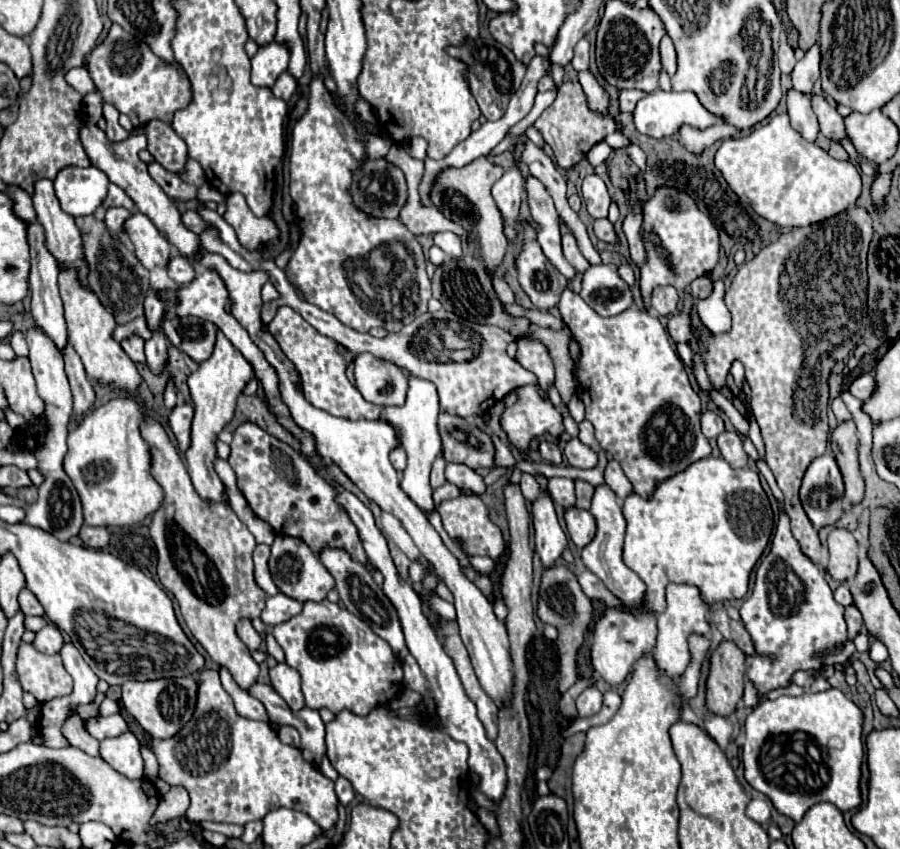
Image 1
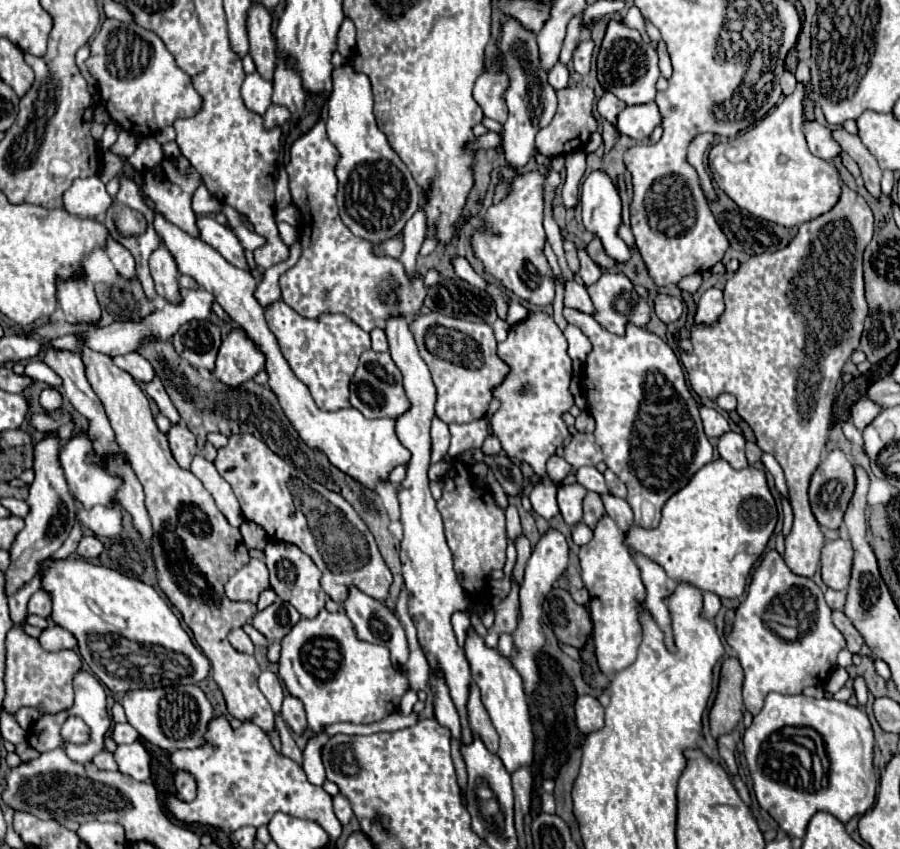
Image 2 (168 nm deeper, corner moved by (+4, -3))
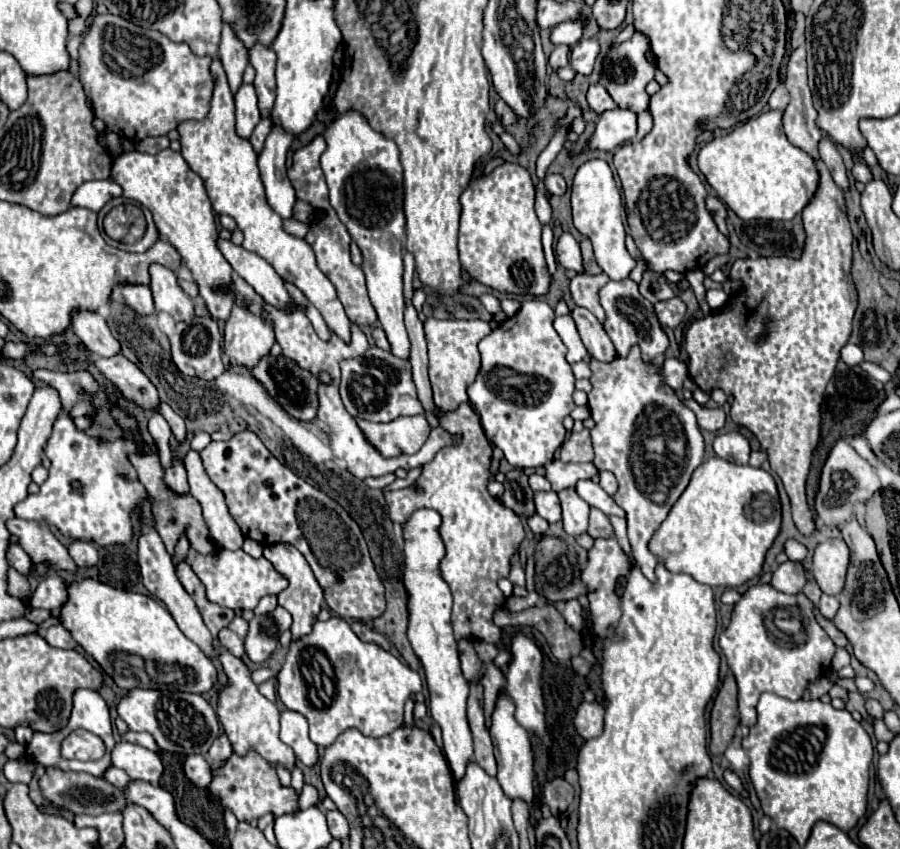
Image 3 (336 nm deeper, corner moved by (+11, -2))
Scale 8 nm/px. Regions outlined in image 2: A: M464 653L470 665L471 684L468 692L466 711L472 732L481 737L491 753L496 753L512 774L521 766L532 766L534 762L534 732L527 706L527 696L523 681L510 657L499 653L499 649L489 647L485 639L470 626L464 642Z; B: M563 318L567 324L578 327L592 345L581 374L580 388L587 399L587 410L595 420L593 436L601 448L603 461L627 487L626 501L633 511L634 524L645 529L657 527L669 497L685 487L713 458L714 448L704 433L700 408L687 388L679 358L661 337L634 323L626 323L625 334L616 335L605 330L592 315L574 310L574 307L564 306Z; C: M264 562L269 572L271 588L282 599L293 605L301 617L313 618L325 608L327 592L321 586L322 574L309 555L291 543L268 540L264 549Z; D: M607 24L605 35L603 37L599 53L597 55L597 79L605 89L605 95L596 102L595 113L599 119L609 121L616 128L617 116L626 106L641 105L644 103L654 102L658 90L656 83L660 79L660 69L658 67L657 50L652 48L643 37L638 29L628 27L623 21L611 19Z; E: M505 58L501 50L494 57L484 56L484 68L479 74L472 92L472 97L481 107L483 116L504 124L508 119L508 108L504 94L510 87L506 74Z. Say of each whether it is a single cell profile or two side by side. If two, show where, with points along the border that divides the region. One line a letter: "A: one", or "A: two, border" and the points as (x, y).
A: two, border (471, 680), (479, 689), (481, 702), (498, 735), (497, 753)
B: one
C: one
D: two, border (606, 92), (612, 92), (626, 105)
E: one

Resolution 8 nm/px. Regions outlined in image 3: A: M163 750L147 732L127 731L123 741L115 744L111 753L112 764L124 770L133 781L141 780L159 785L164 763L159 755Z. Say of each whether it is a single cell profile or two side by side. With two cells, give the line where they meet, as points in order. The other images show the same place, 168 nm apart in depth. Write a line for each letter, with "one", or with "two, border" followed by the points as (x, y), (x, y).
A: two, border (123, 741), (127, 740), (131, 743), (137, 743), (158, 755)

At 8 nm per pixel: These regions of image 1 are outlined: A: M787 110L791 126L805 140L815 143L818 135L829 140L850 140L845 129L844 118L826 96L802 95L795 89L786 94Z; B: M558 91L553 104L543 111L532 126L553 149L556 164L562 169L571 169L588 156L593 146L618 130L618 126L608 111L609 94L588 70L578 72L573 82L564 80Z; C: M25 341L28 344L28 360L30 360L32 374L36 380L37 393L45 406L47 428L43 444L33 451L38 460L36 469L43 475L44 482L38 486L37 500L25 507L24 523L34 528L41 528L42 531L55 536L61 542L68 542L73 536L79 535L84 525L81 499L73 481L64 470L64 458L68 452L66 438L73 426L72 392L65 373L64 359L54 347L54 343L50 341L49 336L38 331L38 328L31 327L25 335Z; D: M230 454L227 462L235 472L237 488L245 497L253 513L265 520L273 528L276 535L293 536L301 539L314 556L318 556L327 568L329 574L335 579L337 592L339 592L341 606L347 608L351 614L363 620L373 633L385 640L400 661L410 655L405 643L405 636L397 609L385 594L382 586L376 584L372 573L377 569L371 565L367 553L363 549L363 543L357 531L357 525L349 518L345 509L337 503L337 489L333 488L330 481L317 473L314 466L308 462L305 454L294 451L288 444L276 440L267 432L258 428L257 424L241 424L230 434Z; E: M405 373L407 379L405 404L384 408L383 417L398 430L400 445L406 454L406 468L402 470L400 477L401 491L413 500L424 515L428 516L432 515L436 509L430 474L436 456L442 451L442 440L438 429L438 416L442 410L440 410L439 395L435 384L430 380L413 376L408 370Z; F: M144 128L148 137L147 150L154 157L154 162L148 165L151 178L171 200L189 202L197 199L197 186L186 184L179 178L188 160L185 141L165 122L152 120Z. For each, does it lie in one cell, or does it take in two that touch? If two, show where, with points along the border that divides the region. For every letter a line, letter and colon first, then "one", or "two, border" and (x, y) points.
A: two, border (811, 96), (810, 103), (818, 122), (820, 134)
B: two, border (576, 79), (584, 91), (588, 105), (593, 110), (610, 117)
C: one
D: two, border (318, 556), (327, 547), (343, 549), (371, 573)
E: one
F: two, border (154, 161), (156, 160), (166, 169), (178, 175)

